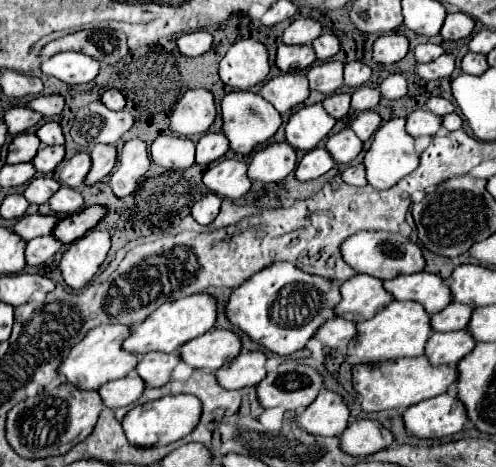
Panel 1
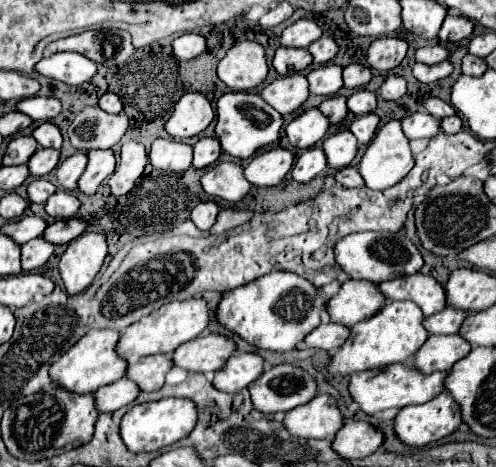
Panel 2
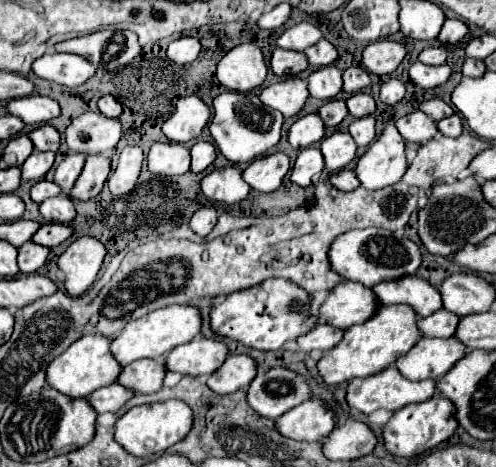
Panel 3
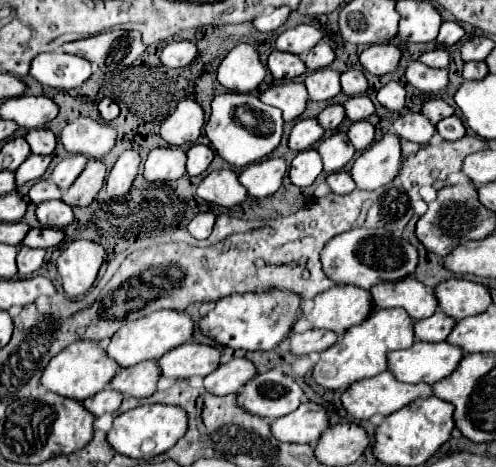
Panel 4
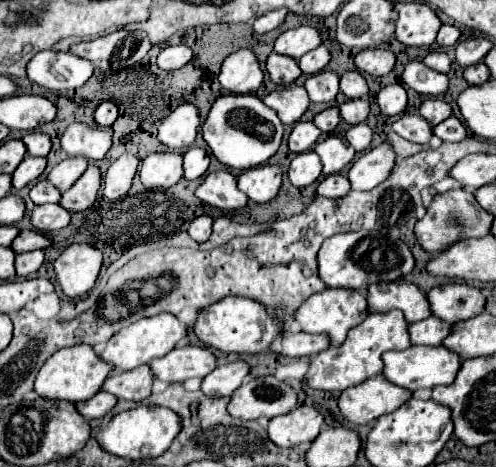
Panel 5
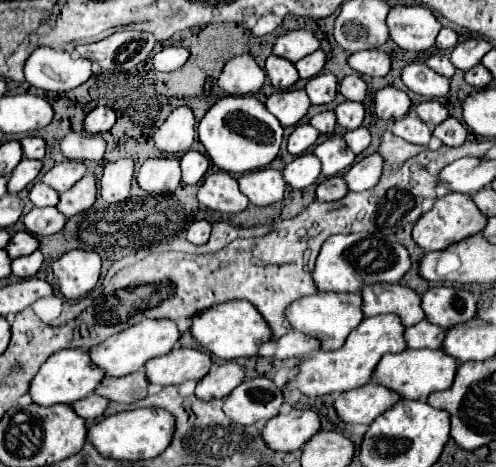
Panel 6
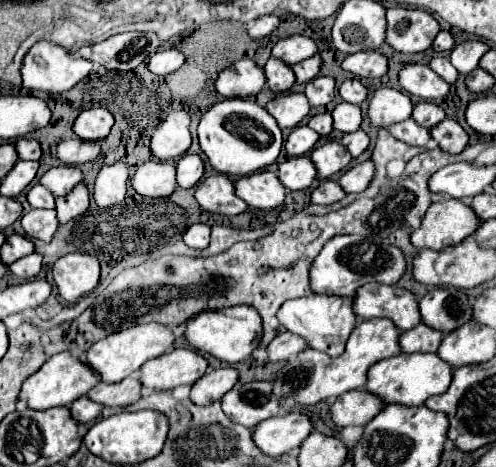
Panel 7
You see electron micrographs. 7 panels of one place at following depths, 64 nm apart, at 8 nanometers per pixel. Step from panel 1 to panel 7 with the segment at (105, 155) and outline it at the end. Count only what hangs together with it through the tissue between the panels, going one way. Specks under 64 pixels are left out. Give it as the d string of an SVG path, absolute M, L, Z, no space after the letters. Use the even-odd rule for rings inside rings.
M78 184L68 196L56 198L56 218L58 224L66 224L68 220L84 214L90 204L90 194L84 184Z

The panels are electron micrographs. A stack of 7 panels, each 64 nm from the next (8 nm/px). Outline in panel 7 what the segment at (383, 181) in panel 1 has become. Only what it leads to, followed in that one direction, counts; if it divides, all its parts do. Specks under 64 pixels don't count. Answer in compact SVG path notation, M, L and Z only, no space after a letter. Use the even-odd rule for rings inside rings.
M366 160L362 164L356 164L348 172L344 172L338 178L338 184L342 186L342 190L346 194L358 194L358 192L362 192L362 190L368 188L370 180L372 180L372 162Z

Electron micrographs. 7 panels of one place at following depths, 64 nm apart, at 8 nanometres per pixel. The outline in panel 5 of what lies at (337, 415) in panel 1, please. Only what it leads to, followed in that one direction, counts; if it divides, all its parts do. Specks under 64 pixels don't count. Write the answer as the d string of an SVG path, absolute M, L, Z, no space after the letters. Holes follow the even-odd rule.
M302 404L288 414L272 418L266 432L276 446L294 448L298 444L304 444L316 438L322 430L322 424L324 424L322 414L314 406Z

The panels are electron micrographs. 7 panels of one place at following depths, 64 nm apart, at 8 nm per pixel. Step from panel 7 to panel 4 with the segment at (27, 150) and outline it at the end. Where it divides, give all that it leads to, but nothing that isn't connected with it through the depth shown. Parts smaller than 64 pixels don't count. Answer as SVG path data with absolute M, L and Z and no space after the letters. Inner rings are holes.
M36 128L36 130L30 130L26 136L26 142L30 144L30 150L32 154L52 154L54 146L56 146L56 138L50 130L46 128Z

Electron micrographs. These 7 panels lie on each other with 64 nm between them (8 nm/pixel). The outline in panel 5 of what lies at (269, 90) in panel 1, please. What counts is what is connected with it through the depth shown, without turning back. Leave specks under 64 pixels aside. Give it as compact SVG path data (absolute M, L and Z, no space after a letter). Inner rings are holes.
M290 84L288 88L278 86L274 92L264 96L264 104L280 116L282 124L296 124L306 112L310 100L304 86Z

